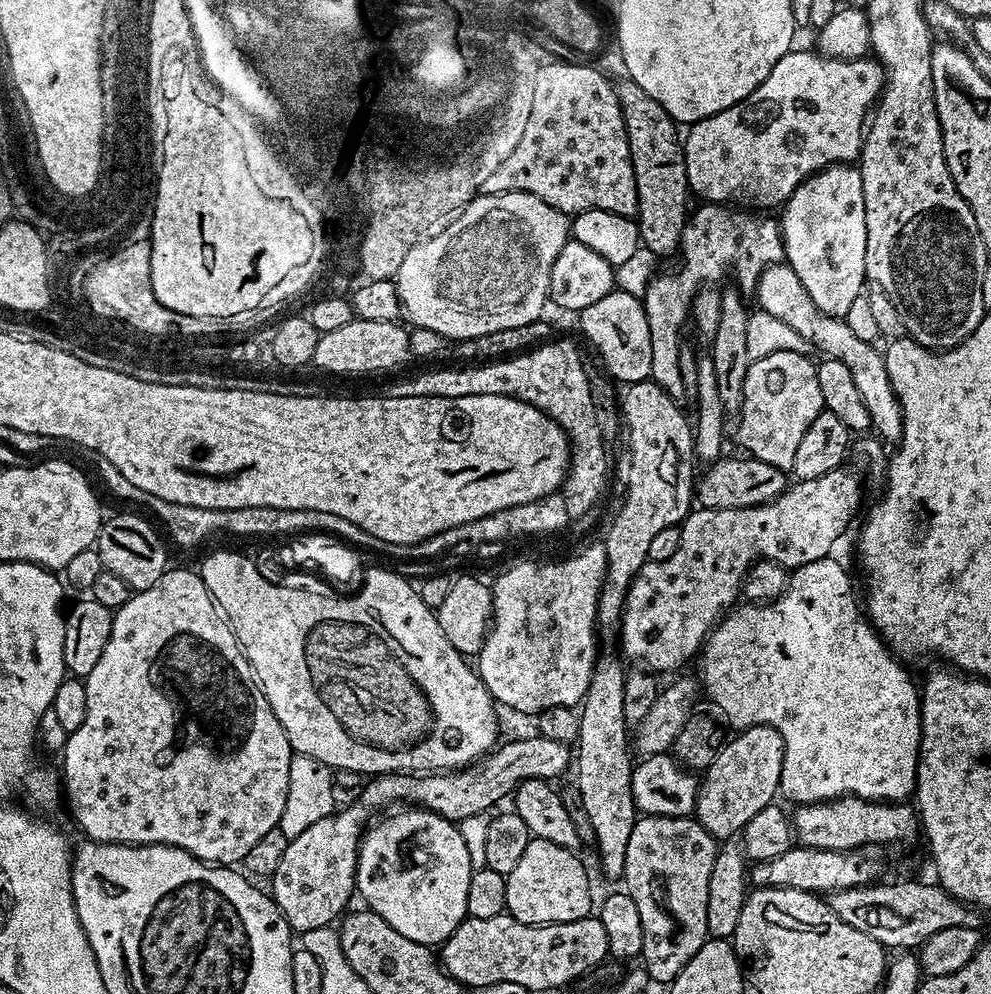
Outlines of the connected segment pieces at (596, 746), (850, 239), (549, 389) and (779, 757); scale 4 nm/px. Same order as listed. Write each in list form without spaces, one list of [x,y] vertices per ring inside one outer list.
[[[597,655],[596,665],[590,678],[590,686],[578,708],[580,717],[580,753],[574,756],[574,772],[576,768],[576,788],[580,791],[580,804],[584,807],[584,816],[592,827],[592,836],[596,839],[596,852],[600,855],[600,868],[610,879],[619,881],[624,875],[626,866],[626,845],[630,843],[630,834],[634,834],[634,826],[638,819],[636,803],[632,797],[633,761],[628,761],[630,752],[630,726],[623,714],[623,684],[625,668],[620,666],[621,657]]]
[[[830,164],[814,173],[796,187],[780,214],[784,260],[798,274],[819,312],[843,318],[866,284],[866,202],[859,167]]]
[[[556,340],[553,344],[541,343],[539,346],[533,347],[531,350],[521,351],[519,354],[509,355],[507,358],[493,359],[491,362],[476,362],[471,366],[456,366],[460,368],[432,368],[429,372],[424,372],[421,376],[408,376],[405,380],[392,380],[385,388],[382,388],[383,395],[390,398],[422,398],[423,396],[429,396],[430,398],[462,398],[463,396],[473,396],[474,394],[498,394],[499,396],[517,396],[522,402],[526,402],[530,406],[534,406],[538,410],[542,410],[546,413],[550,419],[554,422],[558,422],[558,426],[561,430],[570,437],[570,458],[576,462],[576,472],[610,472],[610,462],[604,457],[604,436],[602,433],[602,425],[598,422],[596,417],[596,411],[594,410],[594,398],[590,394],[590,382],[588,381],[588,375],[584,369],[585,361],[580,360],[580,356],[576,353],[576,348],[568,340]]]
[[[754,726],[745,728],[732,741],[730,739],[720,748],[716,760],[703,773],[700,780],[700,792],[696,795],[695,819],[700,821],[701,826],[715,836],[717,841],[724,842],[735,834],[743,833],[746,822],[758,814],[767,804],[777,799],[780,791],[780,775],[782,774],[782,762],[784,761],[784,743],[778,734],[770,726]]]

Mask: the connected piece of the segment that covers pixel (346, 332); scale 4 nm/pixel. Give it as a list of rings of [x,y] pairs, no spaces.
[[[354,318],[339,330],[330,330],[321,335],[312,364],[324,372],[337,372],[340,376],[348,376],[351,372],[380,372],[383,368],[396,368],[404,359],[409,359],[408,333],[409,329],[395,320]]]

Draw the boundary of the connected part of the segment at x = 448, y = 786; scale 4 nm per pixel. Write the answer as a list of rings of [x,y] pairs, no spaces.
[[[536,734],[540,736],[528,736],[525,740],[512,740],[509,744],[501,743],[499,747],[495,749],[487,758],[481,758],[459,770],[449,770],[446,772],[429,772],[427,774],[405,774],[403,772],[390,772],[387,774],[377,775],[375,778],[369,779],[372,780],[364,788],[364,793],[360,796],[360,801],[357,804],[352,804],[349,808],[341,807],[339,810],[333,811],[331,814],[320,814],[315,817],[316,820],[313,824],[308,824],[304,829],[301,830],[297,836],[293,835],[289,839],[288,845],[286,846],[286,854],[282,854],[282,862],[278,862],[278,870],[274,870],[274,874],[270,878],[270,895],[273,902],[278,906],[278,910],[286,918],[286,922],[292,927],[293,933],[303,934],[309,932],[310,930],[318,930],[319,928],[326,928],[332,925],[335,925],[337,921],[345,915],[348,903],[351,902],[352,896],[354,900],[354,893],[356,892],[356,856],[360,852],[360,841],[363,840],[366,829],[369,827],[370,821],[373,819],[372,812],[376,812],[379,808],[384,808],[387,804],[396,804],[392,806],[415,806],[417,808],[424,808],[428,812],[433,812],[438,814],[442,818],[453,822],[459,822],[469,816],[474,814],[487,813],[489,811],[491,804],[496,804],[504,795],[515,793],[517,784],[523,782],[523,780],[546,780],[549,782],[555,781],[555,776],[560,776],[564,771],[569,771],[570,768],[570,752],[568,756],[568,751],[570,751],[569,745],[563,744],[562,742],[554,742],[554,738],[550,738],[547,734]]]

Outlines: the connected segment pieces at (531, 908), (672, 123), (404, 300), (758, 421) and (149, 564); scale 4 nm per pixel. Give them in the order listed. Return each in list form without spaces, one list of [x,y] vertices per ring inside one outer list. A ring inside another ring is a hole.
[[[533,838],[522,853],[518,866],[506,877],[506,912],[523,924],[561,924],[574,922],[589,915],[592,908],[592,888],[588,885],[588,872],[577,853],[570,848],[563,848],[554,842]]]
[[[627,78],[615,85],[616,100],[624,116],[624,133],[628,139],[628,149],[634,170],[634,182],[638,190],[636,207],[636,227],[640,229],[640,242],[650,249],[653,257],[660,258],[667,252],[675,253],[679,247],[680,234],[689,215],[688,196],[690,189],[686,178],[684,153],[681,141],[676,140],[677,121],[642,86]]]
[[[499,192],[498,194],[476,194],[471,201],[465,204],[451,217],[452,220],[441,232],[428,236],[425,240],[417,239],[403,259],[402,264],[394,277],[396,293],[400,299],[402,316],[412,328],[425,328],[434,330],[435,333],[445,337],[448,342],[478,338],[480,335],[492,334],[495,331],[510,330],[511,327],[522,327],[527,324],[535,324],[541,319],[544,312],[544,304],[549,303],[548,283],[550,282],[550,270],[554,258],[562,250],[562,246],[570,239],[570,220],[567,215],[554,206],[542,202],[540,198],[534,198],[534,194],[525,192]]]
[[[775,352],[764,356],[760,360],[753,360],[748,365],[748,373],[744,382],[744,397],[740,403],[738,419],[740,425],[736,428],[736,436],[740,444],[745,448],[749,457],[770,462],[770,466],[791,469],[794,462],[794,453],[798,451],[798,445],[802,442],[806,429],[814,418],[818,418],[820,412],[825,411],[822,402],[822,389],[818,386],[818,374],[816,364],[808,361],[809,357],[802,352]]]
[[[112,516],[109,520],[107,517],[101,523],[94,547],[102,558],[104,571],[116,574],[133,592],[154,586],[170,564],[159,534],[140,516]]]

